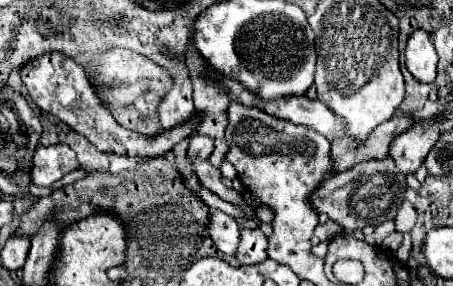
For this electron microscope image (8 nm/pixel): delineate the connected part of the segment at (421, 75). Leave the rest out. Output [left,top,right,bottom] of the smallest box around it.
[405,30,437,84]

